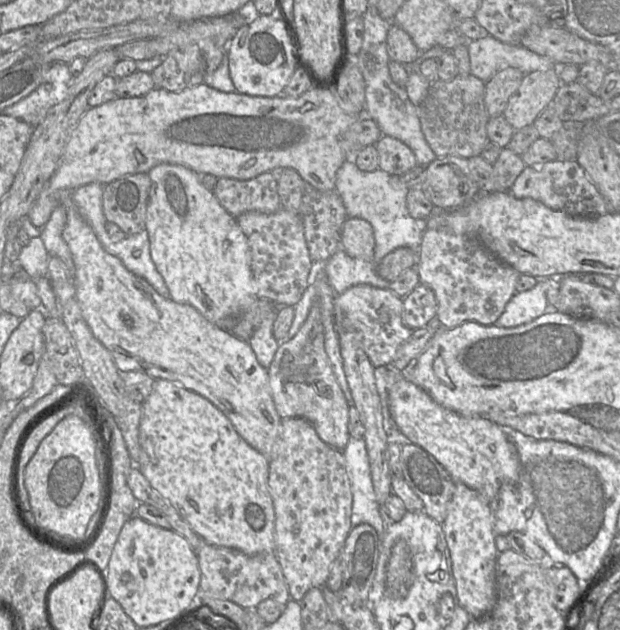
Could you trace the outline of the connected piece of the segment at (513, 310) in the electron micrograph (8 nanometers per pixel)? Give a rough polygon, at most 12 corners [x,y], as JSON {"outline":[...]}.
{"outline":[[545,281],[516,293],[495,325],[528,324],[549,310]]}

